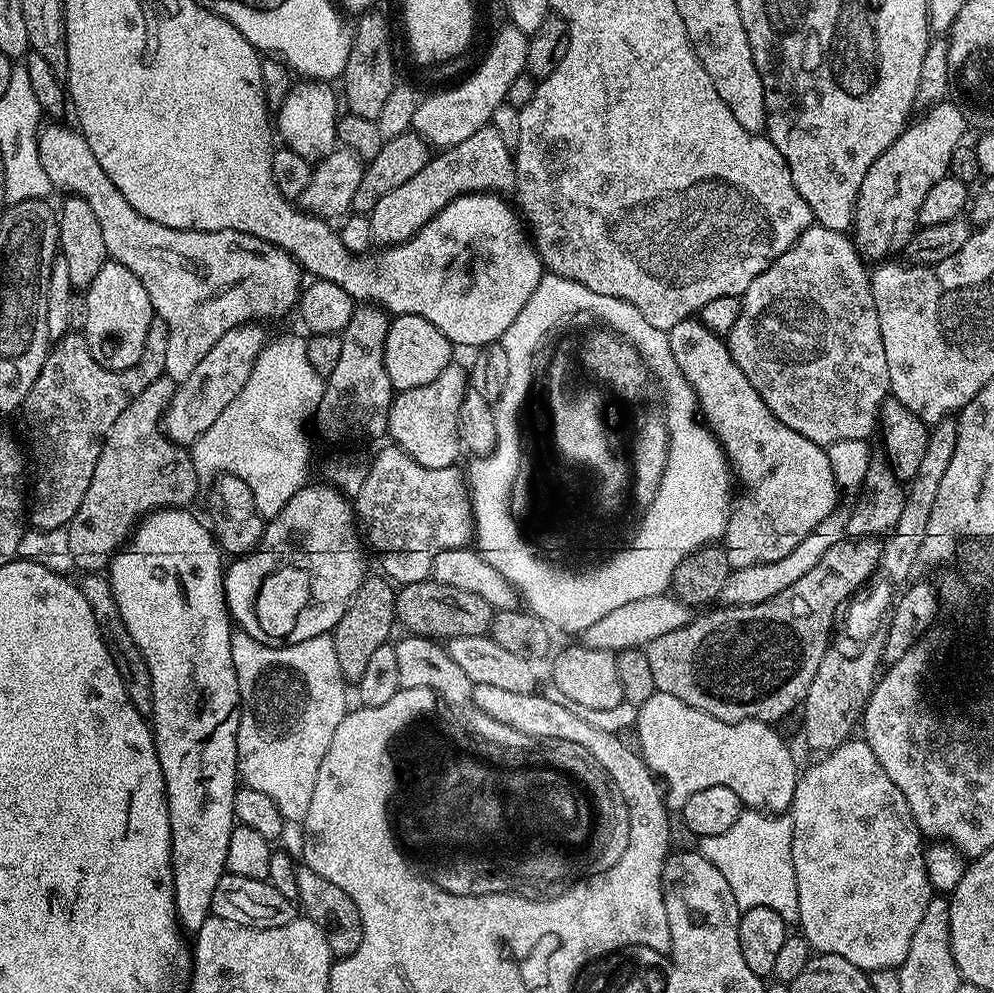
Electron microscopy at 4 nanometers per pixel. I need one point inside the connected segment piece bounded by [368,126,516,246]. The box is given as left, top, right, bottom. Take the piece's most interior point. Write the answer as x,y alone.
483,163

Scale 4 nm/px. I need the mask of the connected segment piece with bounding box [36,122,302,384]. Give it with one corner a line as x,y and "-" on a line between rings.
48,122
41,127
36,135
38,158
53,189
61,188
61,193
90,202
109,257
126,266
146,286
153,313
162,317
170,334
164,375
177,384
186,382
194,374
194,366
210,354
210,346
226,330
240,324
265,322
297,307
302,269
289,252
245,232
178,230
138,214
122,198
122,190
106,178
106,170
98,166
98,158
94,158
94,150
88,148
83,135
75,127
64,126

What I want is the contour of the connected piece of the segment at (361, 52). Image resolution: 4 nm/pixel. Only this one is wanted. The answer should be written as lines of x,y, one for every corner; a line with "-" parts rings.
368,10
363,13
359,17
360,20
356,24
354,24
354,31
352,32
352,49
350,50
350,54
348,55
348,61
346,62
346,66
344,67
344,74
342,77
342,83
344,83
344,96
342,92
342,100
344,103
344,100
346,103
348,103
347,111
349,113
352,113
354,115
360,115
362,118
370,119
370,120
376,120
377,117
382,114
382,108
384,107
386,103
386,98
390,96
390,92
393,87
395,87
398,83
398,77
396,77
396,64
394,61
392,61
392,28
390,25
388,25
388,20
386,17
383,16
382,13
376,12
377,10

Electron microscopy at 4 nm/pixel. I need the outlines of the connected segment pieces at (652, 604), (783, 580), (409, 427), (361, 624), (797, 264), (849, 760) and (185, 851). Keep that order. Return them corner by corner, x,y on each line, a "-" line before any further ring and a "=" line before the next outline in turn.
671,594
638,598
634,602
626,602
626,606
618,606
618,610
610,610
610,614
598,618
594,626
586,626
582,634
582,644
585,648
614,653
631,648
644,648
654,642
654,638
662,638
662,634
678,630
678,626
686,626
693,618
693,609
=
838,506
826,518
822,518
822,522
818,522
818,526
814,526
814,530
810,534
806,534
802,538
802,542
798,542
798,546
794,546
794,550
790,550
790,554
786,554
786,558
778,558
774,562
733,567
720,591
719,603
730,608
754,606
758,602
766,602
766,598
774,598
774,594
782,594
782,590
786,590
786,586
794,586
794,582
798,582
798,578
802,578
802,574
806,574
811,567
818,564
822,554
826,554
826,550
830,550
830,546
839,544
841,540
845,539
851,512
851,507
=
453,362
434,378
434,382
426,382
426,386
414,386
414,390
396,392
392,397
390,414
388,415
387,435
392,436
391,443
401,448
407,456
414,458
418,466
427,468
451,468
457,463
456,455
462,452
460,443
460,407
464,396
470,391
470,376
459,362
=
369,575
362,586
358,586
358,594
354,594
346,614
342,614
332,629
330,635
334,642
334,654
338,654
338,666
342,666
342,674
349,685
359,685
374,650
389,643
388,635
394,631
394,625
388,621
388,611
396,610
396,594
397,589
383,575
=
813,223
803,234
796,239
794,246
786,250
772,263
769,268
762,270
754,282
745,290
743,296
739,297
740,313
738,322
729,330
726,343
734,362
738,364
738,370
746,374
750,386
754,388
766,402
766,406
778,418
778,422
786,422
790,430
802,434
802,438
810,438
815,444
830,445
836,442
846,442
847,439
860,439
867,441
872,432
878,428
878,417
880,408
884,401
889,399
890,389
888,386
888,371
886,370
886,346
882,346
882,330
878,326
878,310
874,310
874,294
872,293
872,281
869,269
865,261
852,243
851,235
838,230
826,230
822,225
=
849,738
839,744
832,752
821,755
817,764
812,764
808,769
799,773
790,815
792,818
792,865
794,866
794,882
798,886
798,921
799,931
805,940
817,953
838,954
838,958
846,958
846,962
854,962
864,972
875,974
885,970
899,969
906,958
906,950
910,950
910,938
914,938
914,930
922,914
926,914
928,901
934,895
932,884
926,874
924,850
925,837
920,827
914,822
914,814
910,814
910,806
906,806
906,798
902,798
902,790
886,778
886,770
882,770
882,762
874,758
874,750
863,738
=
159,508
155,512
149,512
136,526
131,535
130,543
113,556
112,562
106,570
108,581
114,590
114,602
118,602
118,610
122,613
122,622
126,622
126,630
130,634
130,638
134,638
134,646
138,646
138,650
142,650
142,658
146,658
146,666
150,666
150,682
152,683
150,727
152,735
156,738
156,757
162,770
164,793
168,796
168,817
172,831
172,881
174,882
176,919
180,921
181,929
188,931
189,928
189,933
192,934
200,929
202,922
206,922
206,918
210,915
214,886
218,886
218,878
222,878
225,873
226,850
230,847
230,834
236,824
236,815
234,814
234,798
238,787
236,735
240,721
238,674
234,670
234,662
230,654
232,632
230,631
228,605
224,603
226,568
223,563
220,565
222,553
216,539
212,536
209,525
201,517
200,520
188,508

